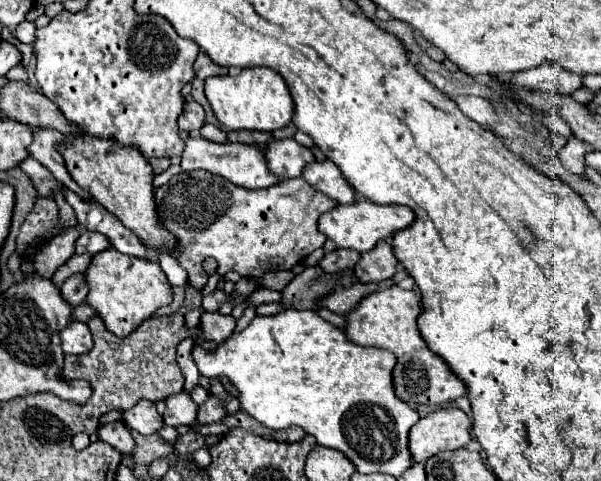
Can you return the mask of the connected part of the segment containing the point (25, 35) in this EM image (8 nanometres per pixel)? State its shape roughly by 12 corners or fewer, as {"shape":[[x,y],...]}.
{"shape":[[24,22],[16,28],[16,38],[20,42],[34,42],[32,22]]}

